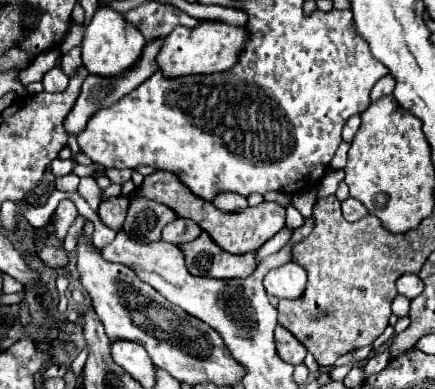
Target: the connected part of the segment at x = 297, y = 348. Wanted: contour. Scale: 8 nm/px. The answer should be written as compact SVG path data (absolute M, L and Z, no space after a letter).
M276 327L276 335L274 335L274 339L276 339L276 351L278 351L278 355L286 361L286 363L292 363L292 365L300 365L302 361L304 361L304 357L306 357L306 347L292 335L292 333L288 333L284 327Z

